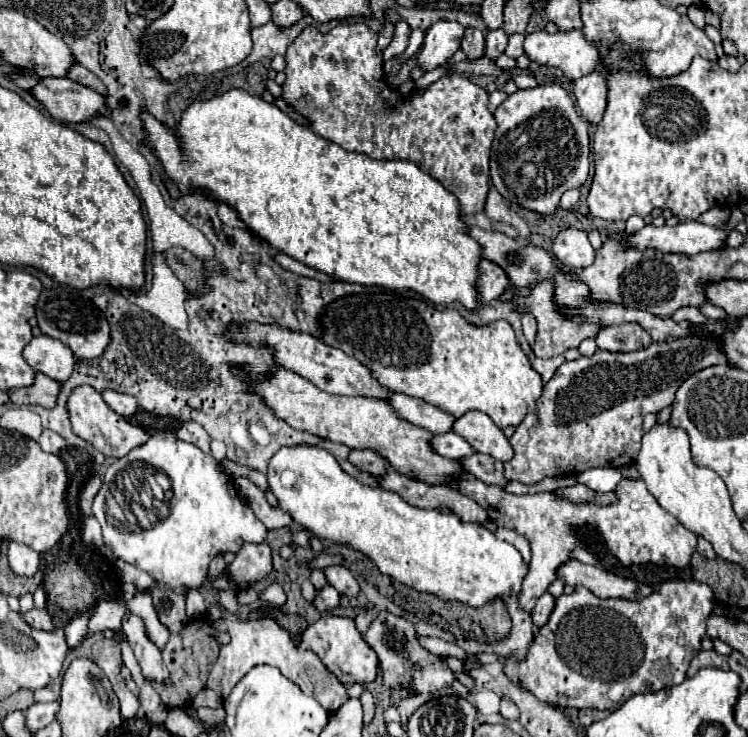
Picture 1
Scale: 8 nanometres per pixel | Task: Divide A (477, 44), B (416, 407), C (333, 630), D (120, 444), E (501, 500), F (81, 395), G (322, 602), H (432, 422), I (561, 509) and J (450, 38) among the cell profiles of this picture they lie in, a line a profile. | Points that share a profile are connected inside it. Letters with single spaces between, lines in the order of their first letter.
A
B H
C
D F
E I
G
J

